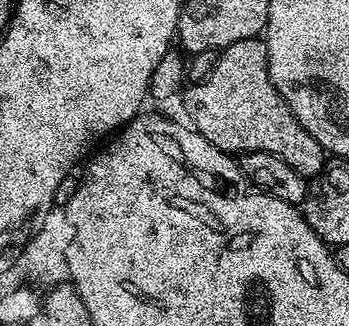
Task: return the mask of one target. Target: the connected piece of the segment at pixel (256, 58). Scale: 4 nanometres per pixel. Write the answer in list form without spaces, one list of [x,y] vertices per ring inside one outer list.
[[[255,38],[236,42],[232,46],[222,49],[212,74],[208,74],[208,78],[204,78],[204,82],[191,83],[185,89],[185,98],[186,112],[190,115],[189,123],[194,131],[199,132],[204,138],[208,138],[208,142],[212,142],[212,146],[216,146],[222,152],[276,154],[280,158],[284,158],[284,162],[288,162],[288,166],[292,166],[292,170],[296,170],[307,178],[317,177],[328,163],[328,154],[320,146],[320,142],[316,142],[316,138],[312,138],[308,134],[308,130],[304,130],[304,126],[300,126],[300,122],[294,117],[294,111],[286,105],[286,99],[276,90],[268,70],[268,50],[265,39]]]

